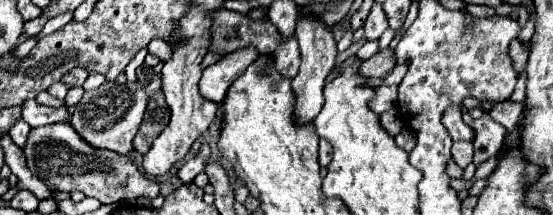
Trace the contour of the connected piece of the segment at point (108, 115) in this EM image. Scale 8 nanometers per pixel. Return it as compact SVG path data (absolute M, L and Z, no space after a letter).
M154 74L150 82L142 88L130 90L128 86L120 86L114 82L104 82L100 88L84 92L82 100L76 106L76 112L70 118L70 124L76 132L80 132L82 138L86 138L88 144L94 144L96 148L110 148L114 152L132 152L132 140L140 130L140 124L144 120L146 106L150 98L162 90L160 74Z

